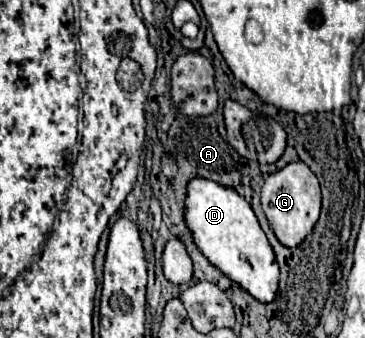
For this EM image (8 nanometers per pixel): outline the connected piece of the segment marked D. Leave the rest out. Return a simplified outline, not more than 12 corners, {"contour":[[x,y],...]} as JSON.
{"contour":[[208,178],[186,184],[198,250],[258,302],[278,290],[252,206]]}

